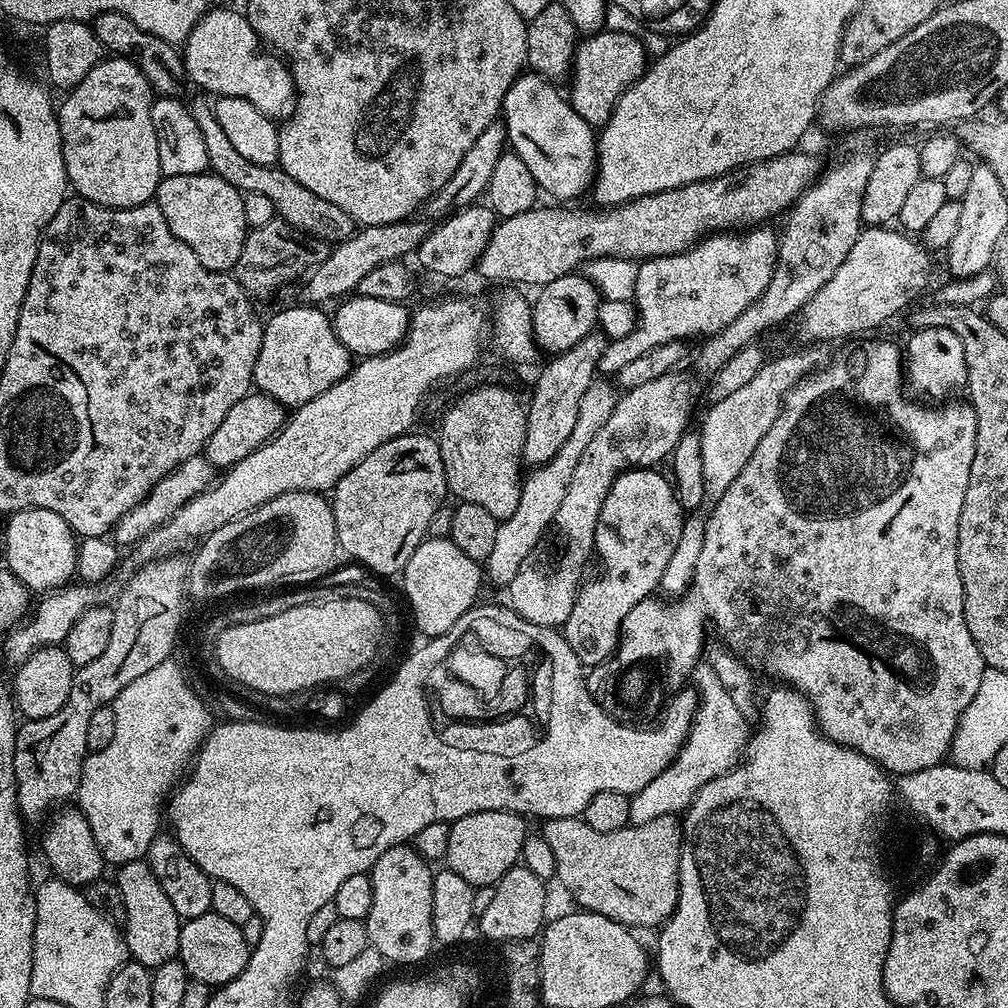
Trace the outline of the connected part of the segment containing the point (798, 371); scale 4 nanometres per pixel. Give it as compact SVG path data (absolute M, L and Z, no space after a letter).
M804 346L801 352L788 352L773 360L772 357L765 359L763 366L754 374L754 378L750 378L750 382L746 382L746 386L711 405L712 409L704 416L704 425L698 428L705 501L718 501L726 490L730 490L730 482L742 474L746 462L750 462L750 454L758 450L758 442L762 442L766 430L774 426L774 418L778 418L780 407L793 386L825 363L826 355L820 348L823 347Z

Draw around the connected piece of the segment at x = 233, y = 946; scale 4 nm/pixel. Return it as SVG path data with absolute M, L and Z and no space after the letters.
M213 912L202 914L180 925L178 959L186 966L189 977L209 986L219 986L238 978L248 961L250 947L242 938L241 925L229 922Z

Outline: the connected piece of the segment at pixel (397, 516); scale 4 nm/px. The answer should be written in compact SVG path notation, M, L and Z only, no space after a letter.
M413 430L378 446L378 450L366 454L358 466L351 468L330 493L339 551L353 556L358 563L365 564L380 576L403 573L406 562L410 562L410 554L414 554L428 536L430 518L445 507L444 496L448 495L446 470L443 469L439 441L435 435L423 436L420 430Z

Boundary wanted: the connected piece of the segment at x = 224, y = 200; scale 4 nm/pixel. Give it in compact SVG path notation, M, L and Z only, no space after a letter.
M213 171L198 174L164 176L156 191L154 202L162 210L162 218L174 234L198 257L206 270L231 273L250 231L246 210L242 206L244 193L220 178Z

